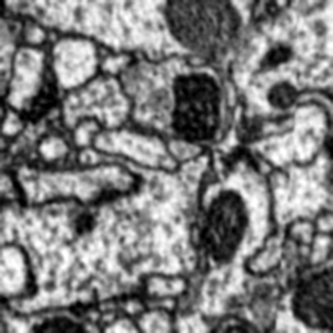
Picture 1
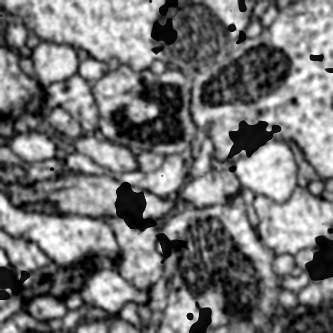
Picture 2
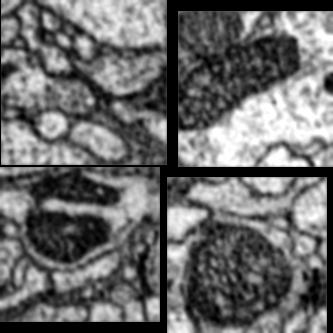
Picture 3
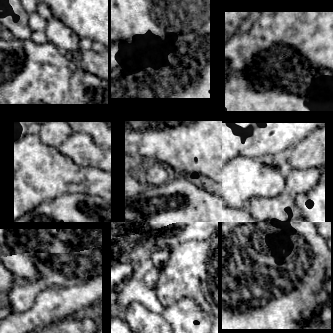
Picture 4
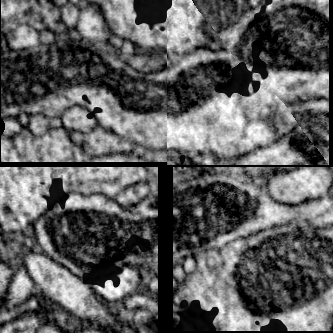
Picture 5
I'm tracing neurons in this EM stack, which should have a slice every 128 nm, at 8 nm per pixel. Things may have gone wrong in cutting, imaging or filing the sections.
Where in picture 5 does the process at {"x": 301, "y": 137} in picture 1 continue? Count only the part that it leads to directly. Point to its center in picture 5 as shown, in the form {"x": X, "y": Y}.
{"x": 314, "y": 182}

